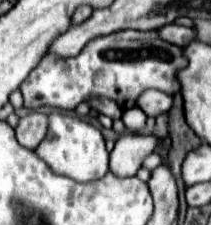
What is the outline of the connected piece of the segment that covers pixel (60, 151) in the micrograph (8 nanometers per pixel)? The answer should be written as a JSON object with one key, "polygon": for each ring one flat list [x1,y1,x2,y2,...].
{"polygon":[[50,113,48,135,36,147,36,153,46,161,46,165,50,165,50,169,54,169,54,173,66,175,74,181,86,183,102,179,108,173,108,151,104,147,104,137,100,129,86,120,70,117,66,113]]}

